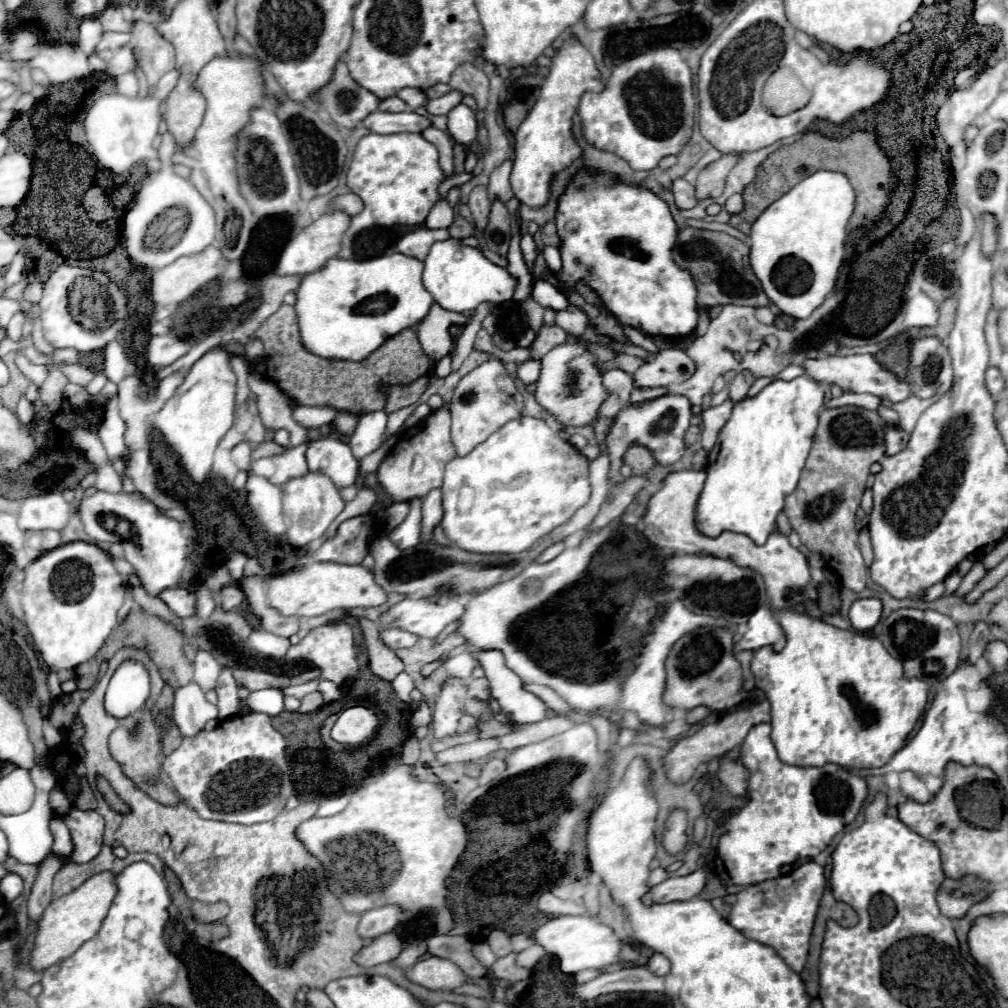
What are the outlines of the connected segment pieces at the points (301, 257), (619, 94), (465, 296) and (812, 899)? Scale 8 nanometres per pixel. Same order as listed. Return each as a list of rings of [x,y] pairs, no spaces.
[[[333,210],[323,214],[319,220],[315,220],[311,226],[303,228],[283,250],[279,264],[277,264],[277,274],[309,274],[315,272],[317,268],[323,268],[327,264],[329,258],[337,256],[337,252],[341,250],[341,238],[347,232],[351,224],[351,216],[341,212],[341,210]]]
[[[653,48],[619,64],[603,82],[601,92],[585,92],[577,114],[583,126],[581,134],[589,144],[617,154],[635,170],[651,170],[661,158],[679,154],[691,138],[695,118],[691,70],[679,50]]]
[[[447,238],[443,242],[435,242],[425,258],[423,284],[433,294],[435,302],[447,310],[459,314],[471,314],[481,302],[509,302],[513,300],[515,278],[501,266],[487,260],[479,248],[471,248],[461,244],[457,238]]]
[[[813,860],[805,862],[799,868],[793,868],[791,872],[781,874],[779,878],[765,880],[755,886],[743,888],[735,894],[723,896],[723,902],[731,906],[727,920],[747,938],[759,940],[759,942],[763,940],[785,960],[785,964],[789,964],[789,968],[793,968],[795,972],[801,972],[807,960],[809,938],[811,938],[819,900],[823,896],[825,886],[827,886],[825,868]]]

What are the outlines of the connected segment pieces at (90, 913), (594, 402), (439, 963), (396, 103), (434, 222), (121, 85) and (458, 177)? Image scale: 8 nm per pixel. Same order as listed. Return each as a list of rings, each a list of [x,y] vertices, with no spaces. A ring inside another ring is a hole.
[[[99,872],[91,878],[87,878],[77,890],[53,900],[49,904],[49,908],[45,910],[45,916],[37,924],[35,948],[31,954],[33,970],[45,970],[45,968],[69,958],[83,942],[93,938],[99,932],[101,922],[105,920],[115,894],[117,894],[115,874],[113,872]]]
[[[567,340],[565,344],[559,344],[551,352],[547,352],[541,358],[541,366],[543,368],[541,368],[541,376],[537,380],[537,392],[535,392],[537,402],[543,408],[547,408],[563,426],[587,426],[587,424],[593,424],[595,418],[597,418],[597,410],[599,410],[601,402],[607,396],[607,390],[601,384],[601,372],[597,370],[597,362],[593,358],[593,354],[587,350],[587,346],[581,344],[581,342],[575,342],[575,340]]]
[[[429,956],[419,960],[411,968],[405,970],[405,976],[427,990],[455,990],[457,986],[465,984],[467,978],[459,970],[459,966],[447,958]]]
[[[391,96],[391,98],[385,98],[385,100],[379,102],[379,110],[383,110],[383,112],[405,112],[409,108],[401,98]]]
[[[439,200],[427,216],[424,226],[427,228],[440,229],[449,228],[449,224],[453,222],[453,208],[447,204],[447,200]]]
[[[117,78],[117,92],[129,98],[135,98],[139,92],[139,80],[137,78]]]
[[[453,174],[453,176],[447,176],[447,178],[441,182],[441,186],[439,186],[439,194],[441,194],[441,198],[445,198],[447,192],[449,192],[451,188],[463,186],[463,184],[469,182],[469,180],[471,180],[471,174]]]

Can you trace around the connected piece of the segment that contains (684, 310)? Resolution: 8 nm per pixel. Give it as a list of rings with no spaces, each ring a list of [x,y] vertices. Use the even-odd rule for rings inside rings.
[[[581,168],[573,180],[567,184],[565,192],[559,196],[557,200],[557,212],[555,212],[555,226],[557,226],[557,236],[559,236],[559,252],[561,252],[561,260],[563,260],[563,266],[561,270],[557,272],[557,288],[567,294],[567,290],[571,292],[577,292],[577,284],[579,282],[585,282],[599,298],[601,302],[605,304],[605,308],[613,314],[613,318],[617,320],[617,324],[621,326],[633,326],[637,328],[639,332],[643,332],[645,336],[659,336],[659,338],[673,338],[673,336],[687,336],[695,330],[697,326],[697,316],[699,316],[699,310],[697,310],[697,288],[695,288],[695,282],[691,278],[691,274],[683,268],[679,268],[675,262],[673,262],[673,246],[675,246],[675,240],[677,240],[677,224],[671,216],[671,210],[667,206],[665,200],[661,200],[655,192],[647,190],[647,188],[641,188],[637,184],[629,184],[625,182],[623,178],[611,174],[611,172],[595,172],[595,170],[587,170],[587,168]]]

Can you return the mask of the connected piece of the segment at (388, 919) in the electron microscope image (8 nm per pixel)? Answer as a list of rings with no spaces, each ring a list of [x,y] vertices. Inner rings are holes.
[[[383,906],[365,912],[357,924],[357,934],[361,938],[377,938],[381,934],[393,932],[399,924],[399,908],[397,906]]]

